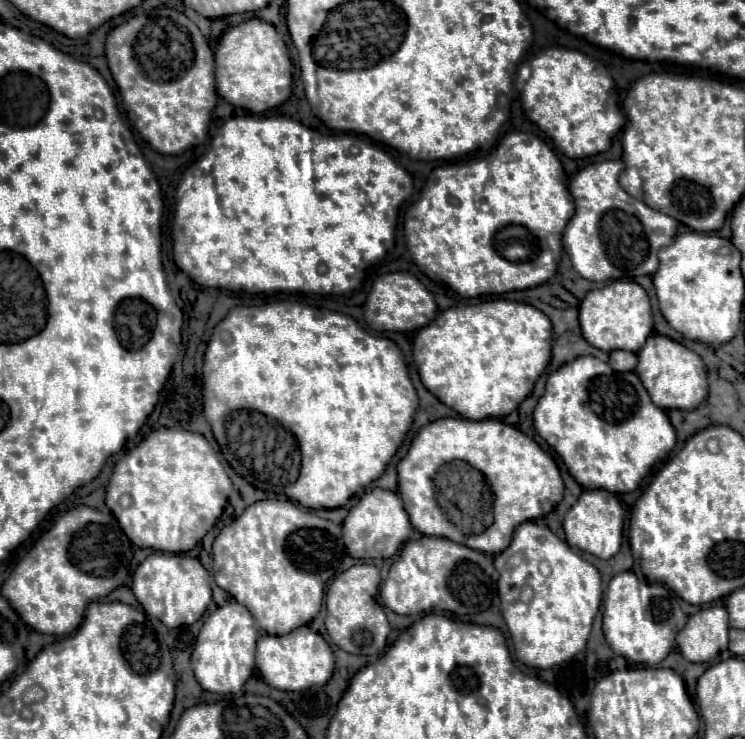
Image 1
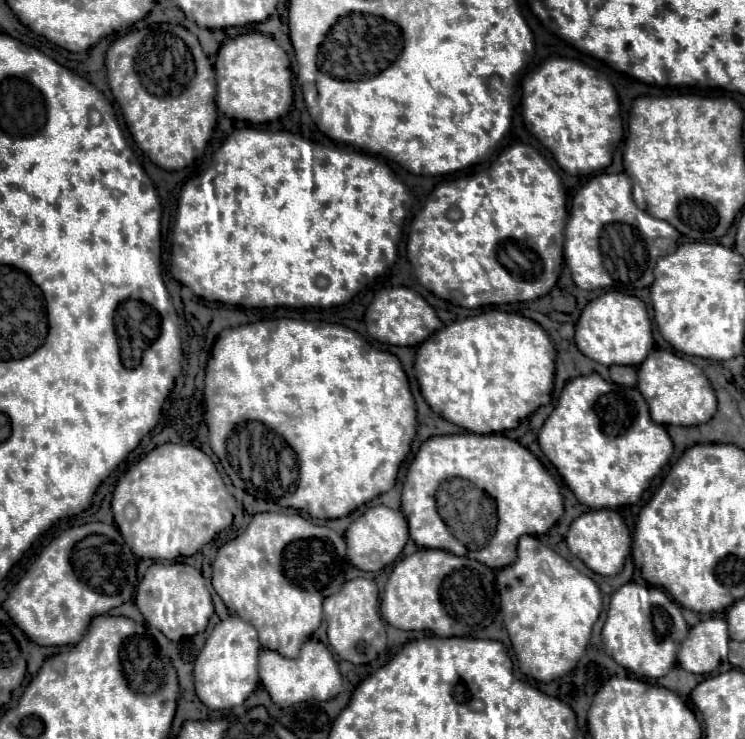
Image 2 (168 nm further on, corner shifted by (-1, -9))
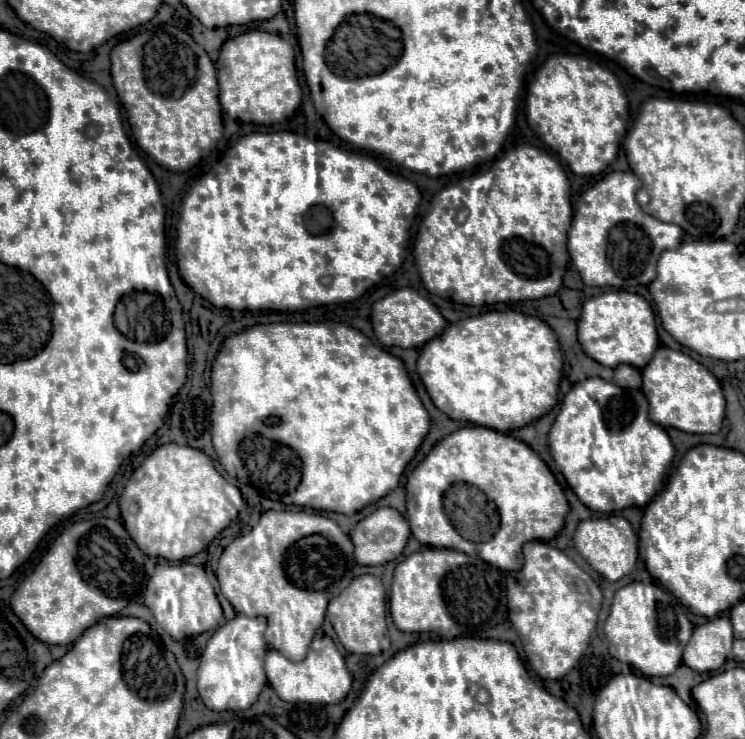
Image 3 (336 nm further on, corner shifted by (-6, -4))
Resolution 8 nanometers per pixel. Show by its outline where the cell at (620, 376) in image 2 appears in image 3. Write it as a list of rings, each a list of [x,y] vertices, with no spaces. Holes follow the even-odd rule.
[[[624,364],[624,366],[614,368],[614,382],[618,386],[624,386],[624,388],[640,388],[642,386],[642,376],[640,376],[638,368]]]

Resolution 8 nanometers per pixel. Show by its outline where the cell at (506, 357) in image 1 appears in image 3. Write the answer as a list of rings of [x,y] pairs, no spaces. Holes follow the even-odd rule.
[[[492,310],[474,318],[452,322],[438,338],[426,342],[420,350],[418,374],[436,408],[452,420],[510,432],[528,426],[556,404],[562,374],[562,350],[552,328],[540,318],[514,310]]]

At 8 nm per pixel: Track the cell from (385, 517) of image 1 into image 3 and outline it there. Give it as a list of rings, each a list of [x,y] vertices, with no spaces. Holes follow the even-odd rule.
[[[378,508],[350,532],[360,566],[380,566],[398,558],[408,542],[410,526],[394,508]]]

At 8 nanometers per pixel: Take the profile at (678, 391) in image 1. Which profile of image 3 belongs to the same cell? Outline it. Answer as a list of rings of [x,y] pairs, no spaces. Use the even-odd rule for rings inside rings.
[[[661,345],[642,370],[642,380],[642,392],[650,404],[650,418],[658,426],[692,434],[716,434],[720,430],[726,408],[720,382],[688,354]]]

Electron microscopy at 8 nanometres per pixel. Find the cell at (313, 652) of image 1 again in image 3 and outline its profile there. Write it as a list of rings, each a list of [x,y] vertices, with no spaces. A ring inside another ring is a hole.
[[[316,636],[308,648],[308,656],[300,662],[288,660],[278,650],[268,650],[264,658],[264,670],[270,686],[284,702],[308,702],[308,704],[338,704],[346,698],[352,676],[346,668],[344,656],[328,636]]]

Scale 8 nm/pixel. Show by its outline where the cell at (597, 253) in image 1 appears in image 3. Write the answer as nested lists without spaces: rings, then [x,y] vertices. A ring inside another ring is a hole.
[[[608,172],[592,188],[580,194],[576,204],[576,214],[568,230],[568,252],[570,260],[580,272],[584,284],[588,286],[616,286],[616,288],[634,288],[638,284],[650,284],[656,278],[656,262],[664,250],[676,250],[682,242],[682,228],[678,224],[660,222],[654,216],[646,214],[636,202],[636,190],[642,182],[626,172]]]

